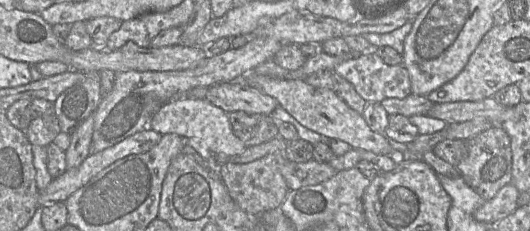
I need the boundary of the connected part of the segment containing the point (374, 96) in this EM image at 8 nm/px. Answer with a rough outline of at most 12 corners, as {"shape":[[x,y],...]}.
{"shape":[[376,53],[344,60],[334,73],[367,103],[412,93],[406,67]]}

